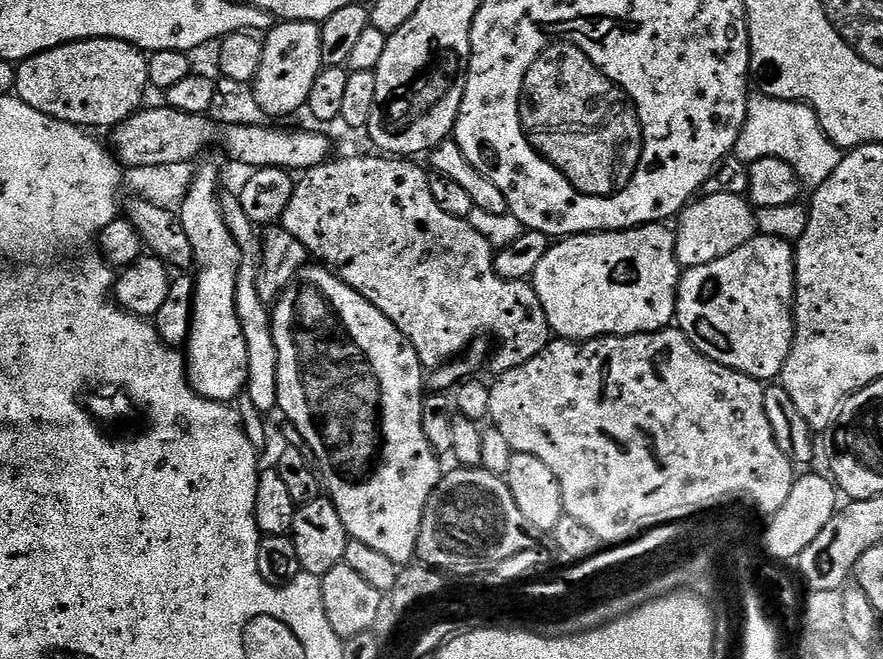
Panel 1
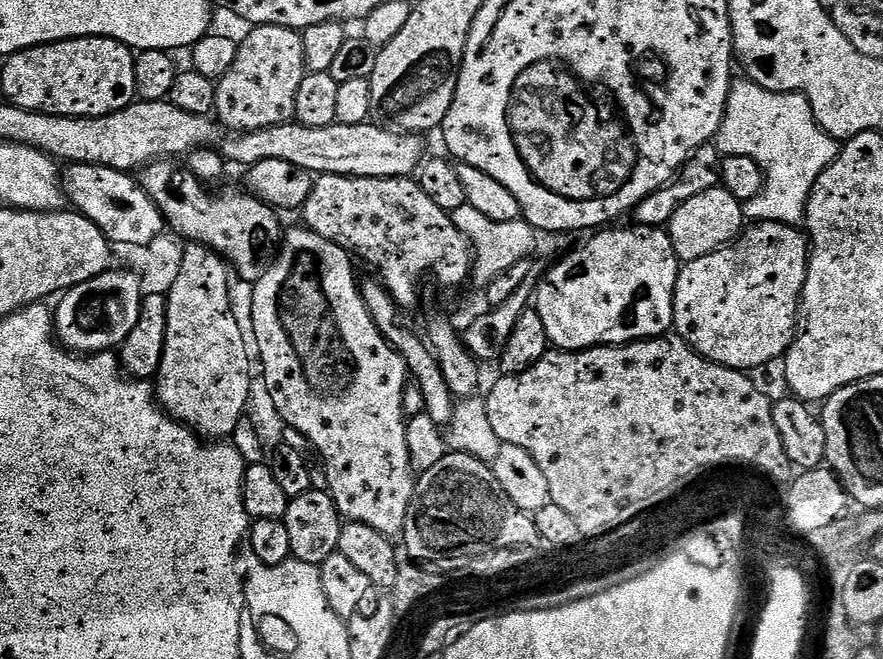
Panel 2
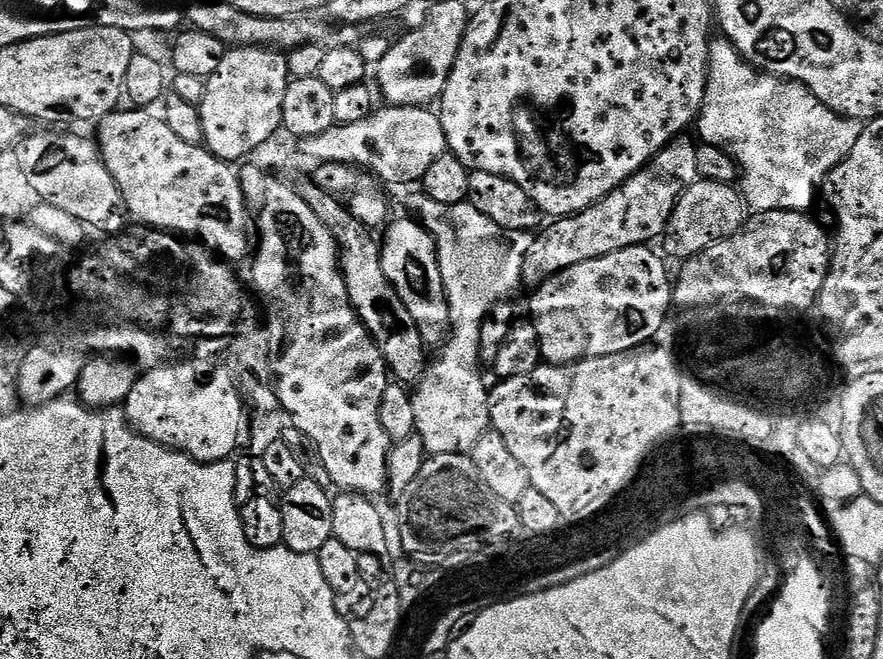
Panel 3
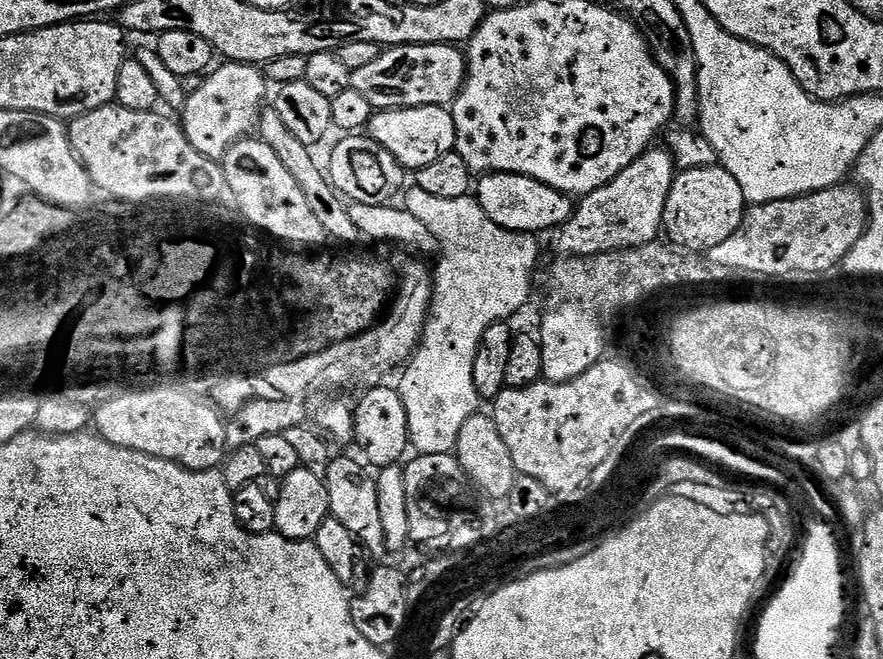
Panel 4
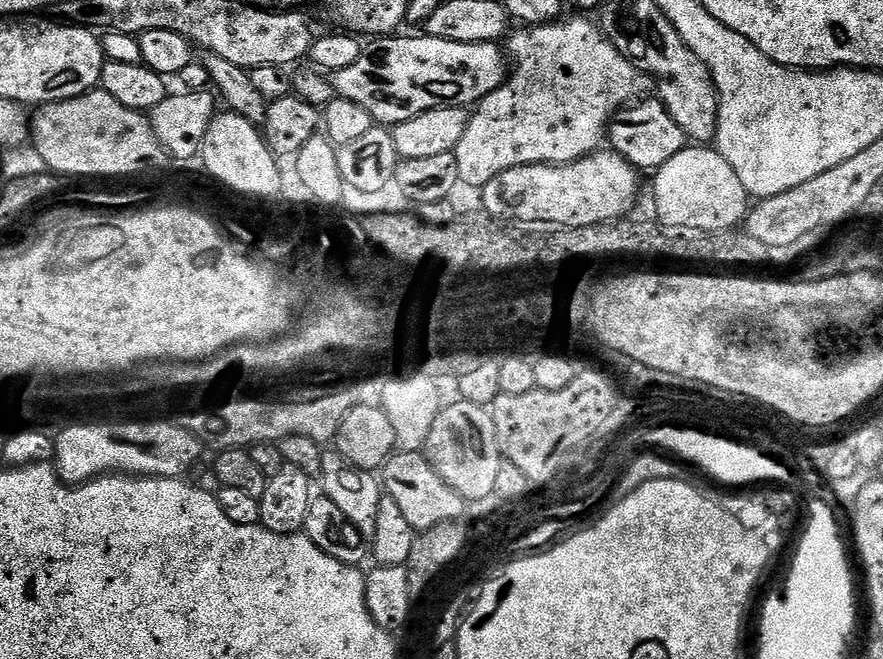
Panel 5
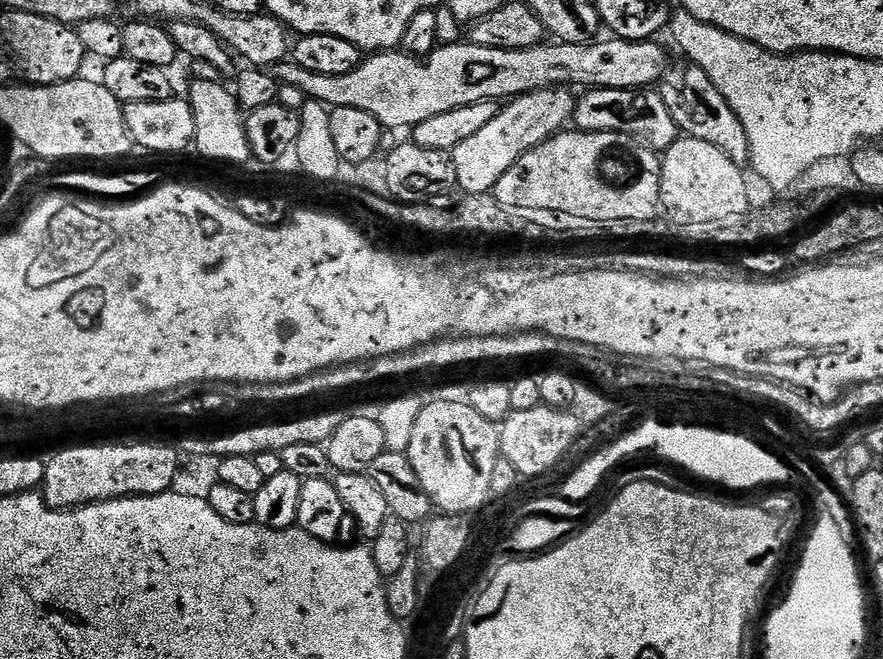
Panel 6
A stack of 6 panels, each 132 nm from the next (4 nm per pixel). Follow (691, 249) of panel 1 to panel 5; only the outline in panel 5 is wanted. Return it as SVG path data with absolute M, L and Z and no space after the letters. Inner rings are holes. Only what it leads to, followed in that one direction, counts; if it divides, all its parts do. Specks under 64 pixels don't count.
M712 146L684 148L666 166L656 169L652 196L656 199L656 216L666 228L676 226L708 232L724 232L743 225L750 211L750 197L742 186L734 166Z

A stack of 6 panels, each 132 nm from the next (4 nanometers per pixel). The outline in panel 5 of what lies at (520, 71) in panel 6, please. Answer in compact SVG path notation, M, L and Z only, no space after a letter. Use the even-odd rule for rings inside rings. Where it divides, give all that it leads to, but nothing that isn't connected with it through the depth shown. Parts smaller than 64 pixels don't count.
M393 34L373 39L369 43L372 45L369 48L367 45L361 51L358 62L353 62L351 66L346 66L346 70L338 70L330 76L333 93L342 98L350 98L350 102L365 108L377 125L395 126L418 114L426 114L426 110L438 110L446 106L455 108L475 106L494 90L501 88L510 75L510 64L506 59L505 49L499 43L467 44L446 42L442 38L423 34L400 35Z

